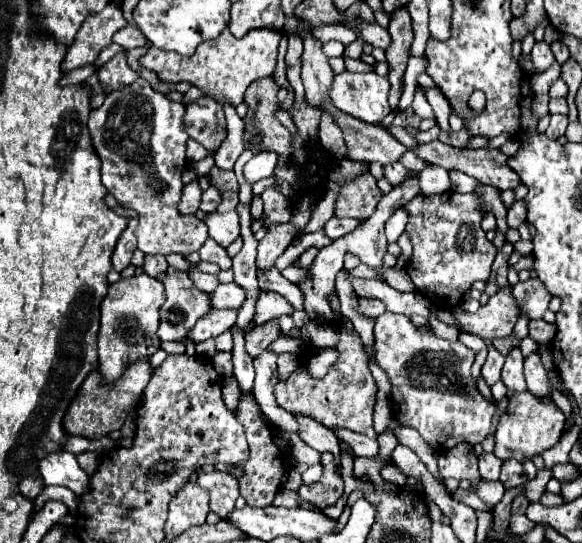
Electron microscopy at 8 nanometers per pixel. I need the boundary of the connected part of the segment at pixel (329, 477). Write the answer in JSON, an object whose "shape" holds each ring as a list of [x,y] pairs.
{"shape":[[[322,453],[322,465],[324,465],[322,479],[312,485],[302,485],[298,489],[302,501],[306,501],[308,505],[316,505],[320,509],[334,505],[338,497],[344,493],[344,481],[342,481],[342,475],[338,473],[334,455]]]}

